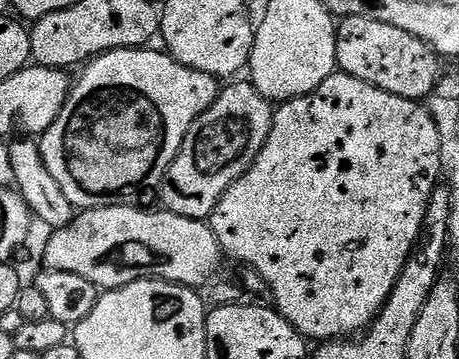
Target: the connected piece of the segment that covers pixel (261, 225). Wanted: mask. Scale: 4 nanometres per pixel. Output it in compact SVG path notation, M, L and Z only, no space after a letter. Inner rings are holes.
M338 70L332 76L328 76L311 94L284 101L274 111L273 125L267 134L263 150L250 168L226 190L223 198L219 198L207 223L215 234L222 253L228 259L230 256L233 260L242 260L261 275L262 282L269 287L269 292L273 295L272 303L276 311L281 313L281 317L288 324L293 325L296 332L313 342L328 342L364 333L377 319L395 282L401 277L407 258L413 252L413 243L421 233L429 199L432 198L433 190L438 187L441 179L439 130L428 107L415 100L399 98L387 90L379 90L374 84L368 84Z

